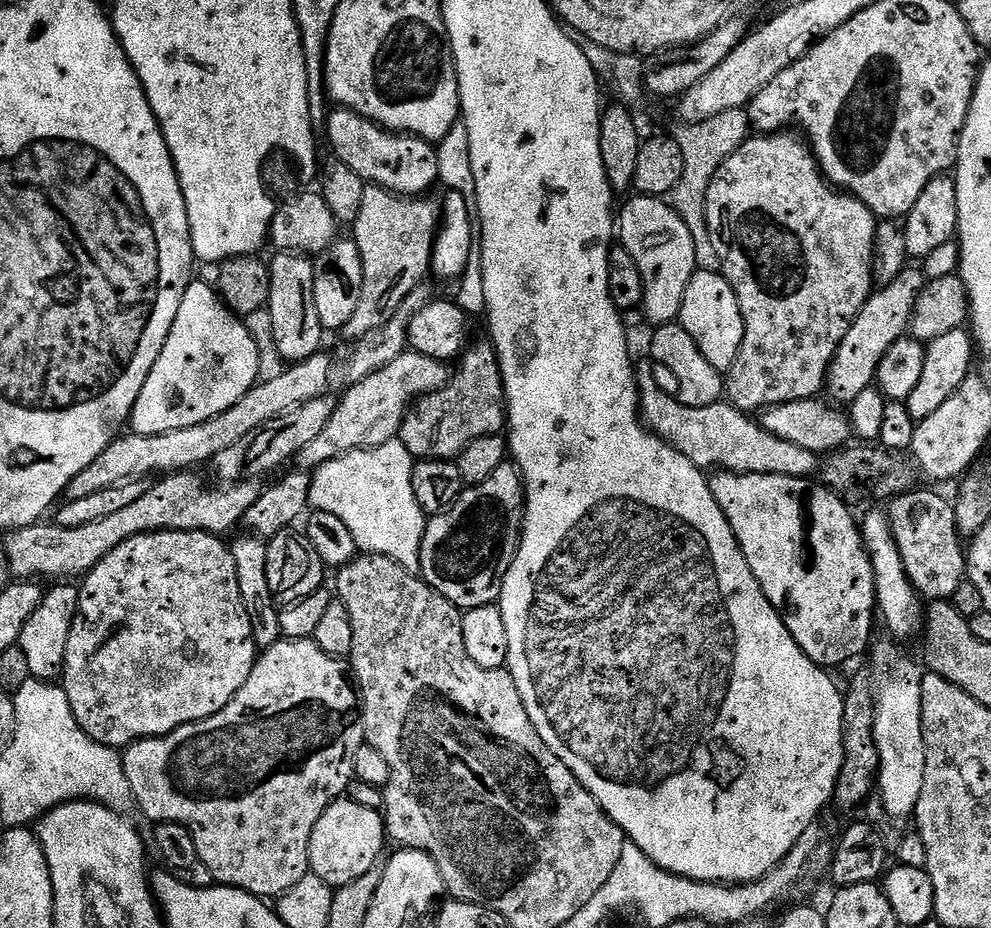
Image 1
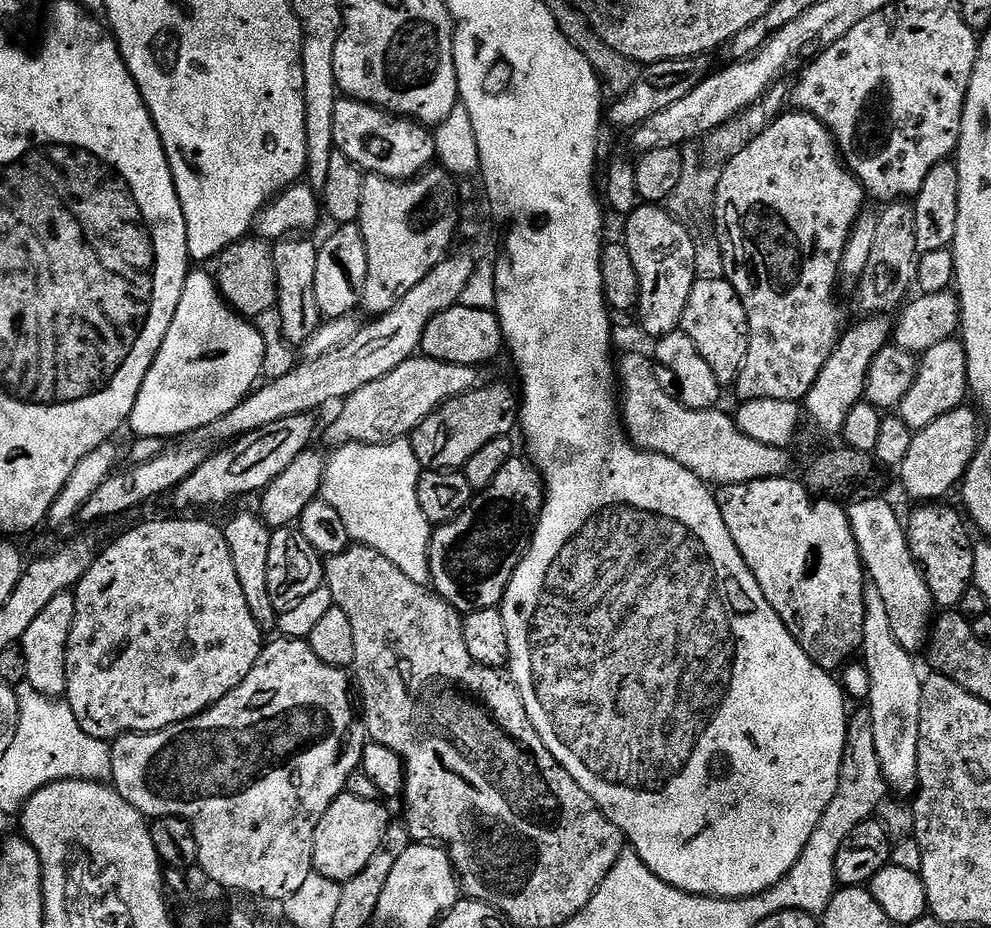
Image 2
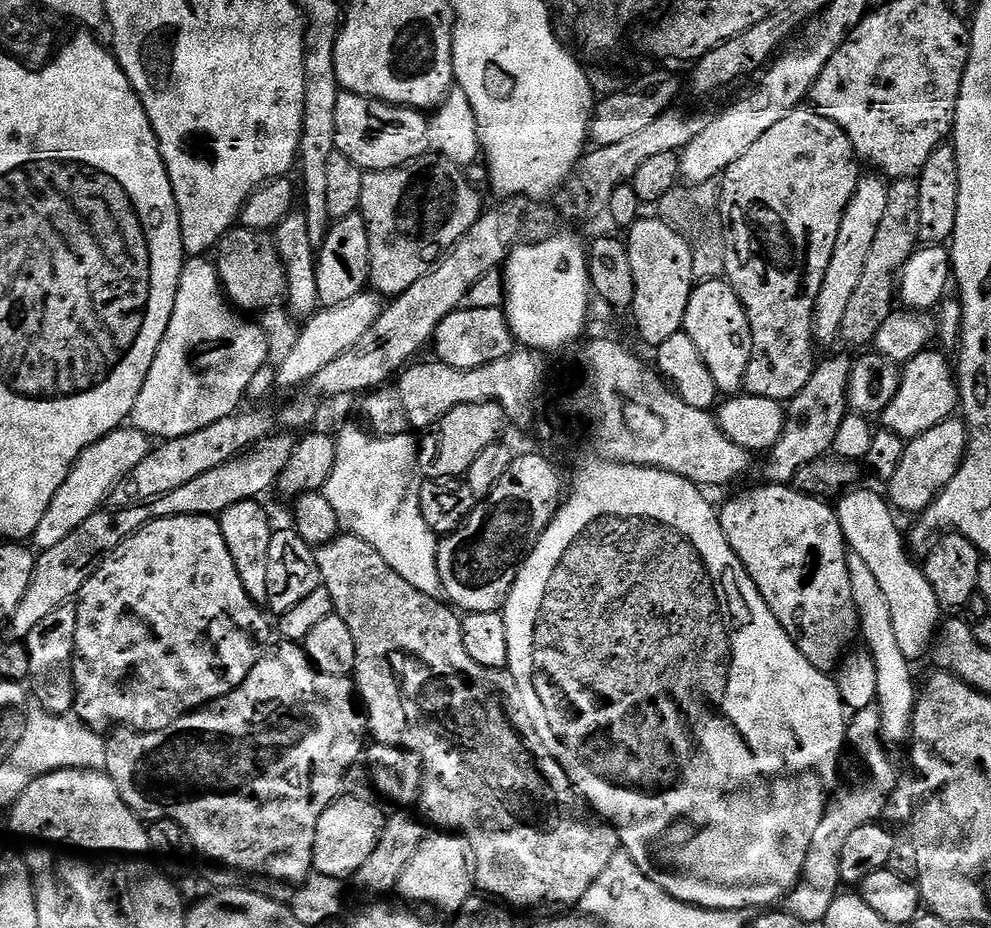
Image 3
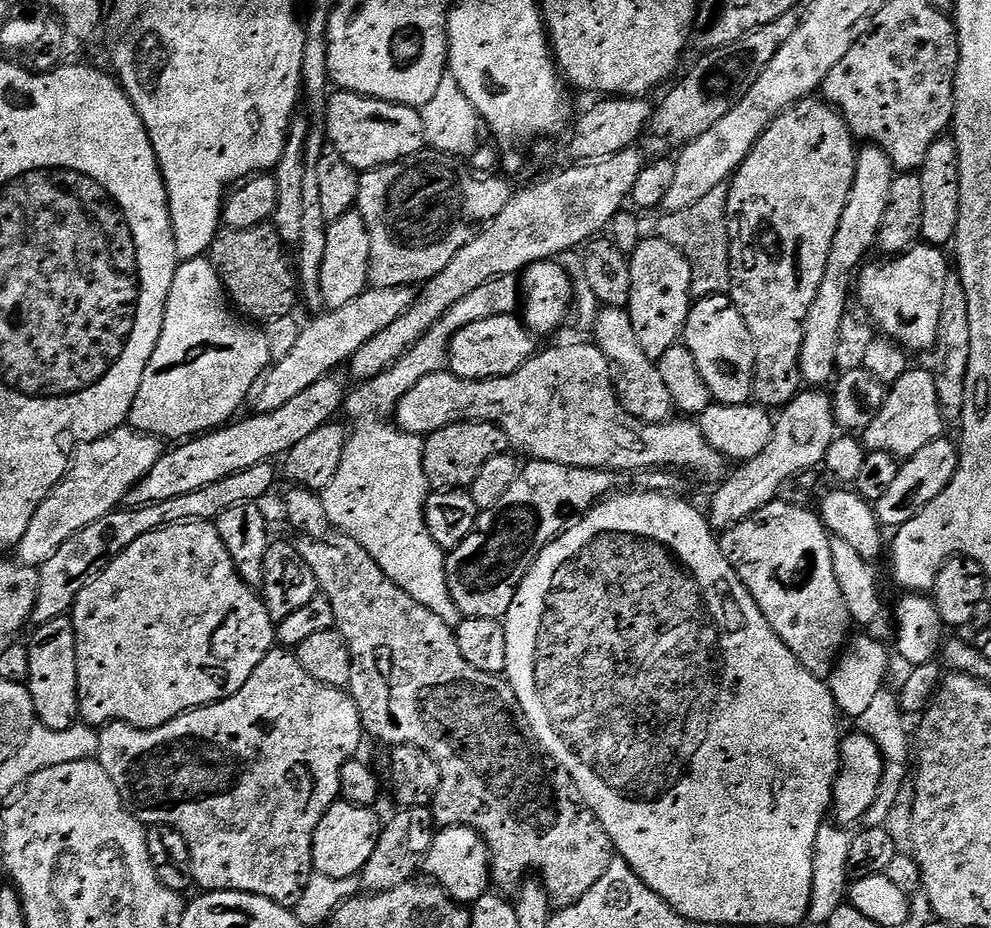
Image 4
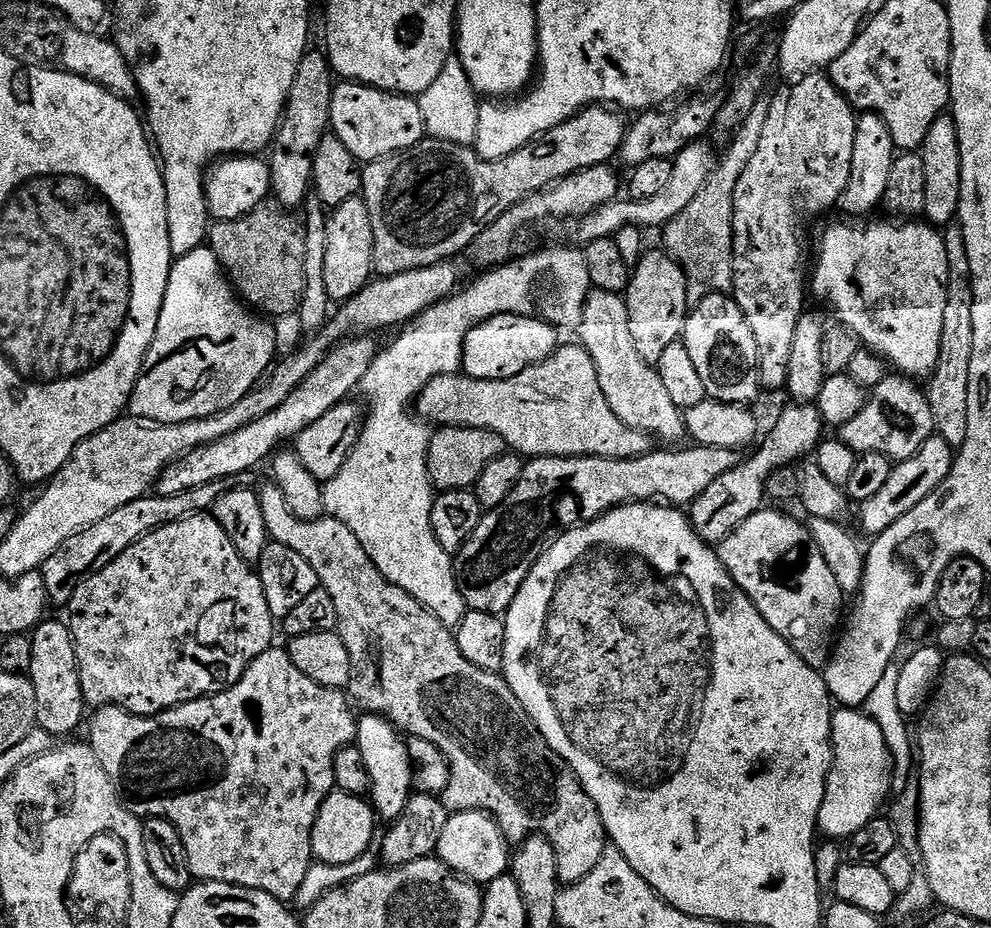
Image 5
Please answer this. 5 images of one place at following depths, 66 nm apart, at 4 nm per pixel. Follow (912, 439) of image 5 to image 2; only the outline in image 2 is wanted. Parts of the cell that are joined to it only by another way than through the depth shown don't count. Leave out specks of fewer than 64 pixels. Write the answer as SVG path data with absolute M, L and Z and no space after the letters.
M956 338L938 342L938 346L930 346L930 350L926 350L919 357L914 386L910 386L910 394L902 398L898 414L902 422L906 422L906 426L919 430L930 426L934 418L942 418L942 414L961 407L968 395L968 367L963 343Z

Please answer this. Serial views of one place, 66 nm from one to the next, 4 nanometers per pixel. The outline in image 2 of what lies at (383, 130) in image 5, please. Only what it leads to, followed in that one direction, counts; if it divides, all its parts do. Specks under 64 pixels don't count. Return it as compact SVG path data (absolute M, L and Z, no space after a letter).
M351 98L337 99L334 106L334 142L337 152L346 154L360 171L387 180L411 180L433 167L436 157L431 127L406 116L398 116Z

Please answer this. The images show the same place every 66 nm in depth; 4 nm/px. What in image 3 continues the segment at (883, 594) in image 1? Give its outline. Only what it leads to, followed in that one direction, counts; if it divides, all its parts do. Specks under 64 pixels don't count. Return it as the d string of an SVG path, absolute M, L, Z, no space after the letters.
M855 488L837 501L836 509L849 551L862 558L862 562L873 572L881 591L884 591L890 618L893 619L894 635L902 654L910 662L923 655L925 657L942 623L942 609L923 569L912 562L906 550L908 544L905 535L903 538L889 501L881 493Z

